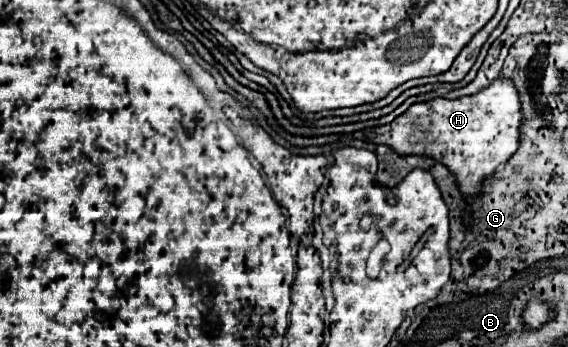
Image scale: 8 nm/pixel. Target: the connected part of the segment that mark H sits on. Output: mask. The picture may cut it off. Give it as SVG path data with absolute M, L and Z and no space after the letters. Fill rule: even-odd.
M498 76L488 88L482 88L480 92L476 92L472 96L462 96L458 100L434 98L430 102L412 104L394 122L374 128L370 142L374 142L374 144L388 144L394 152L400 152L402 156L418 154L418 156L434 158L436 162L444 164L456 176L458 188L460 188L464 200L468 200L468 196L472 196L472 198L478 196L480 188L482 188L482 180L492 176L496 172L496 168L500 164L506 164L510 160L510 156L518 150L522 122L524 122L524 116L520 112L520 96L518 96L516 86L512 84L510 78Z

